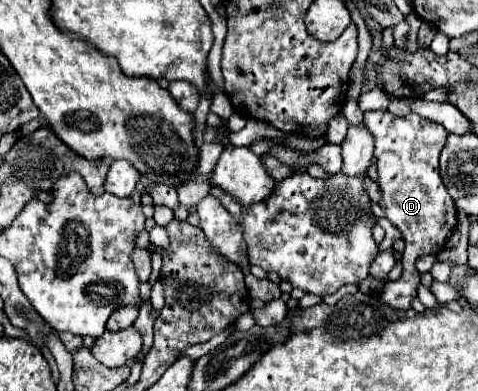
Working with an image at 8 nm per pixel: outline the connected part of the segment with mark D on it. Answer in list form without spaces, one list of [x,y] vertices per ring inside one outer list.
[[[365,111],[363,123],[373,135],[375,145],[379,167],[377,185],[381,191],[379,205],[385,211],[385,217],[401,231],[405,241],[403,273],[397,281],[385,283],[379,301],[391,309],[407,311],[421,285],[415,261],[423,255],[439,255],[445,249],[451,229],[457,227],[457,209],[439,177],[439,155],[447,141],[447,131],[441,123],[429,121],[417,113],[395,117],[389,111]]]

